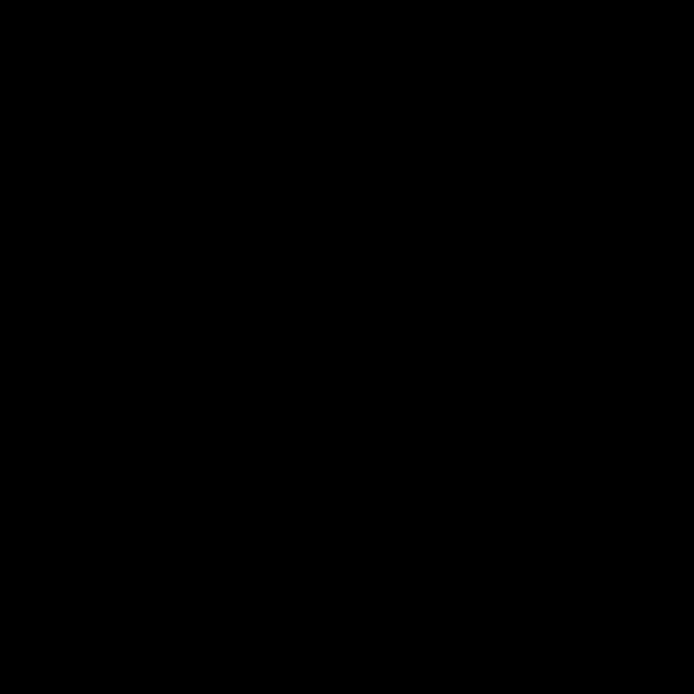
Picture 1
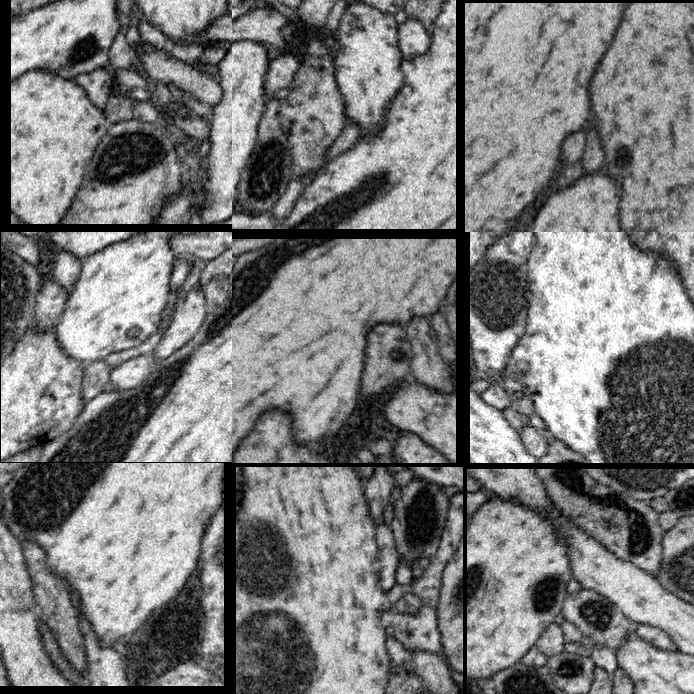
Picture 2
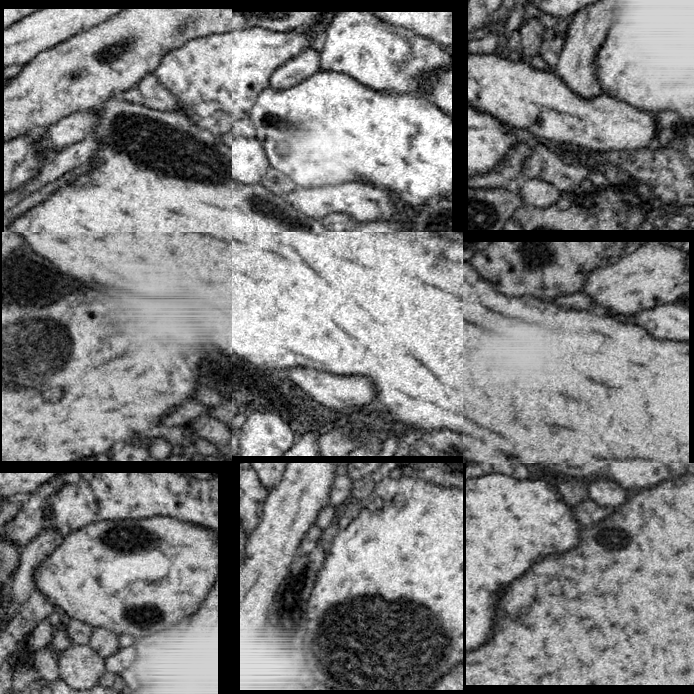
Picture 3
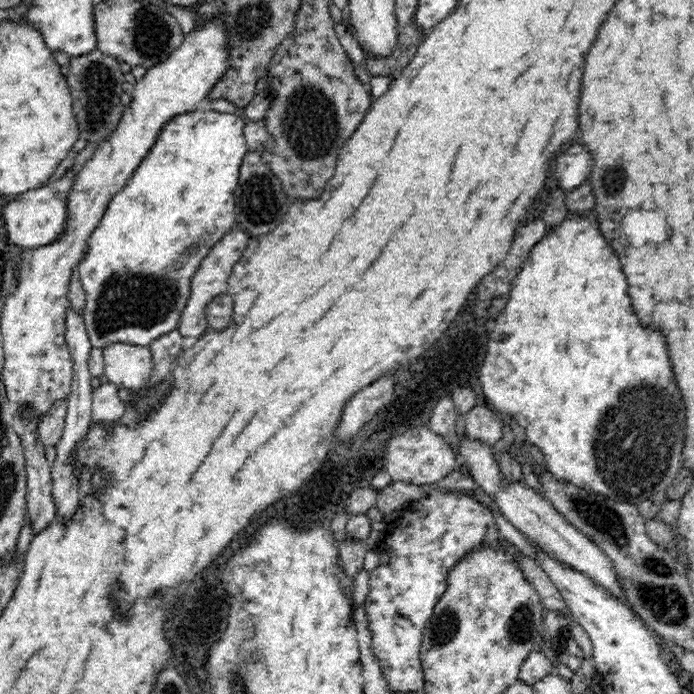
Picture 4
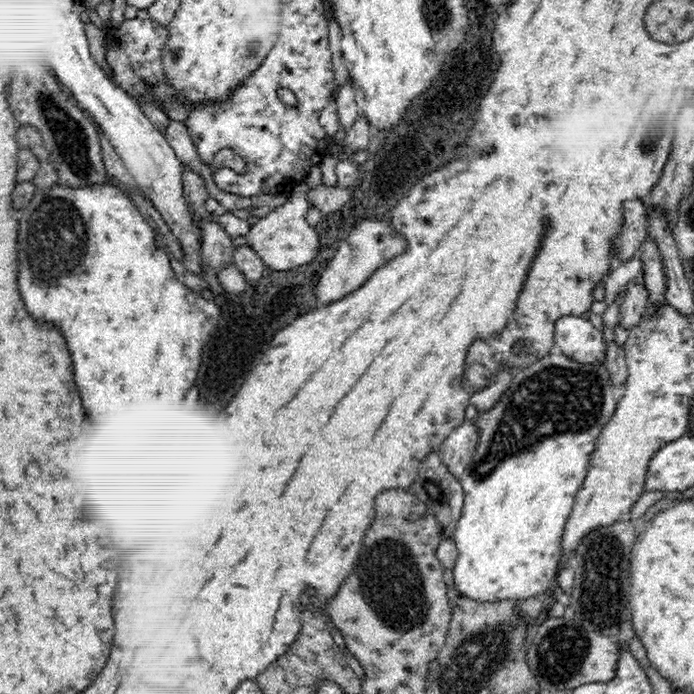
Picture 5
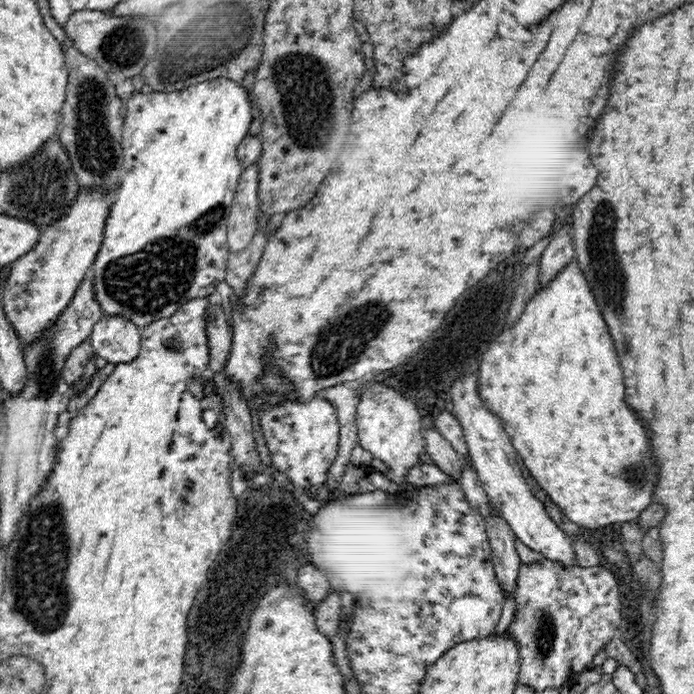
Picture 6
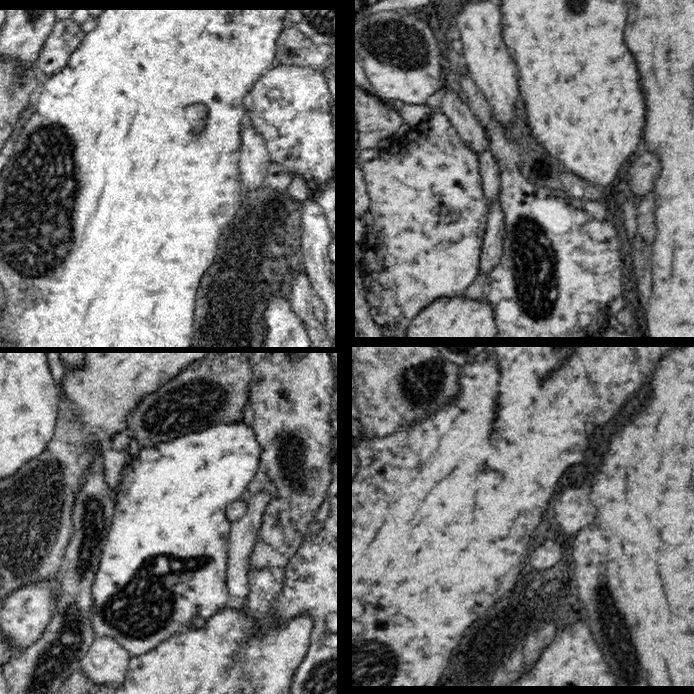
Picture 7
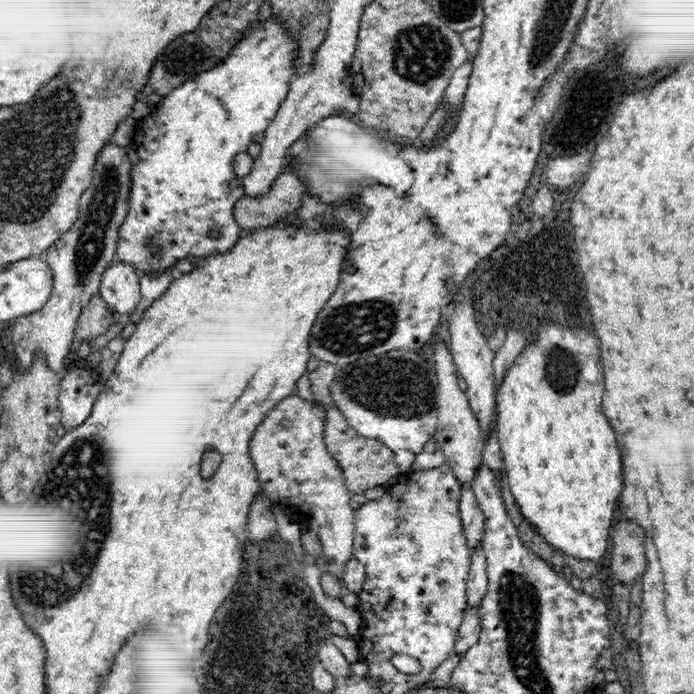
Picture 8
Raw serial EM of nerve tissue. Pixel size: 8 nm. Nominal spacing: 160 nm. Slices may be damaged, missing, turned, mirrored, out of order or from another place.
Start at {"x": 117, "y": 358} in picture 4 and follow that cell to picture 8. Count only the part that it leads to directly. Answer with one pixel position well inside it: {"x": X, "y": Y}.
{"x": 120, "y": 290}

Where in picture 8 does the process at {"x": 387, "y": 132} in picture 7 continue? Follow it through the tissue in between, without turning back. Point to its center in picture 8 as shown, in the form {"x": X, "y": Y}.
{"x": 369, "y": 464}

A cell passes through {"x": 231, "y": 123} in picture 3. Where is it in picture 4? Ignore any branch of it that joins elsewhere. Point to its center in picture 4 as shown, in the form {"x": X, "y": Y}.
{"x": 38, "y": 369}

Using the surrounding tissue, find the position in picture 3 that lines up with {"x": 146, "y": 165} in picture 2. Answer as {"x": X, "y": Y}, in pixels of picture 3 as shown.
{"x": 430, "y": 94}

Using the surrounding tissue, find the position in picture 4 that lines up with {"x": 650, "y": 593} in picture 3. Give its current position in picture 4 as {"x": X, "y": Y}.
{"x": 686, "y": 145}

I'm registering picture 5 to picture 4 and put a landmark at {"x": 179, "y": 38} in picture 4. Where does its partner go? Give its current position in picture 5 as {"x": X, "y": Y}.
{"x": 524, "y": 657}

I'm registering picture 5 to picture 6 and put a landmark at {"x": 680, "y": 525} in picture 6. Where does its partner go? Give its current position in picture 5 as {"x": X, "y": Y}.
{"x": 9, "y": 171}

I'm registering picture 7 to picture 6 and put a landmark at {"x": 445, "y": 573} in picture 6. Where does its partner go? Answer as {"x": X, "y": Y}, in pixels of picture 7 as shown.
{"x": 442, "y": 209}

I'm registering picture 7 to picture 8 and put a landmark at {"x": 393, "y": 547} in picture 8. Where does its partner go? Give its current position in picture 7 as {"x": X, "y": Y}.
{"x": 401, "y": 191}

